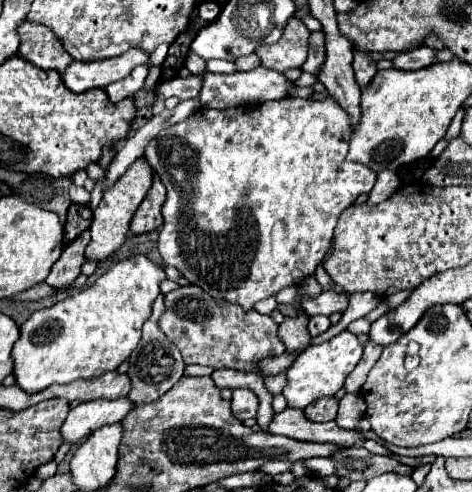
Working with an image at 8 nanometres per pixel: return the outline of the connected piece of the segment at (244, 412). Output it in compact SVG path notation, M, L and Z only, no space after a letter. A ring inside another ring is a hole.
M233 390L233 400L231 400L231 408L233 408L233 414L245 422L249 418L255 418L257 414L257 408L259 408L259 398L255 396L253 390Z

